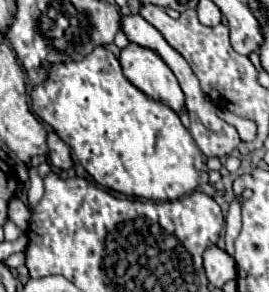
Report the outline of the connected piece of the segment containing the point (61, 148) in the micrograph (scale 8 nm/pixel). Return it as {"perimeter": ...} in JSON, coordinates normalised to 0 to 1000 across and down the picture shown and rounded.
{"perimeter":[[[182,449],[182,462],[175,462],[175,490],[182,490],[182,545],[190,545],[190,558],[204,572],[219,572],[219,579],[264,579],[271,551],[264,551],[257,503],[197,449]]]}

